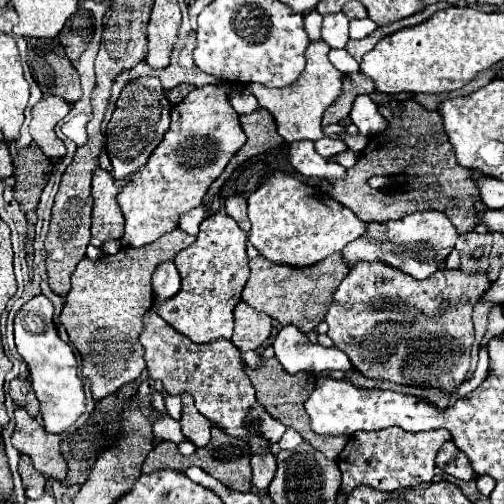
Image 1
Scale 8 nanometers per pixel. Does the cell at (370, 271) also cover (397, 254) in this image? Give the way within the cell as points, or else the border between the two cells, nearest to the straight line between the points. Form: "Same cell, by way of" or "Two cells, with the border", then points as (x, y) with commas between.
Two cells, with the border (349, 269), (352, 269), (360, 262), (381, 262), (382, 264), (392, 265), (392, 268), (400, 269), (416, 280), (422, 281), (431, 276)

